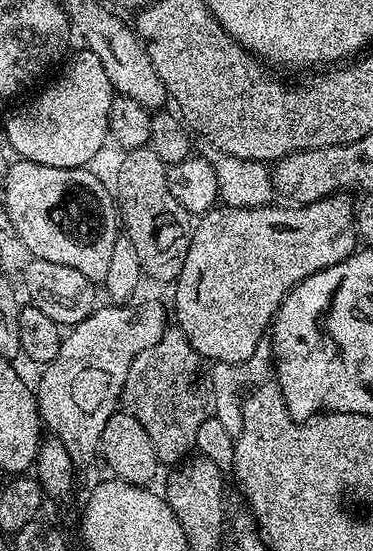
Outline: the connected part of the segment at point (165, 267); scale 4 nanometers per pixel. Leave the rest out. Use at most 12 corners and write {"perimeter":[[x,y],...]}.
{"perimeter":[[149,146],[125,151],[116,204],[142,273],[173,283],[191,215]]}

